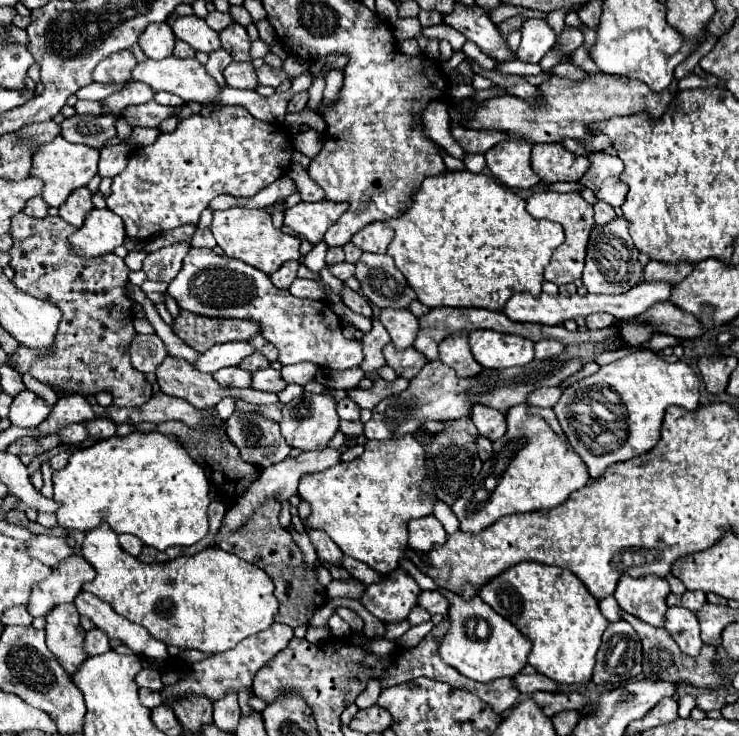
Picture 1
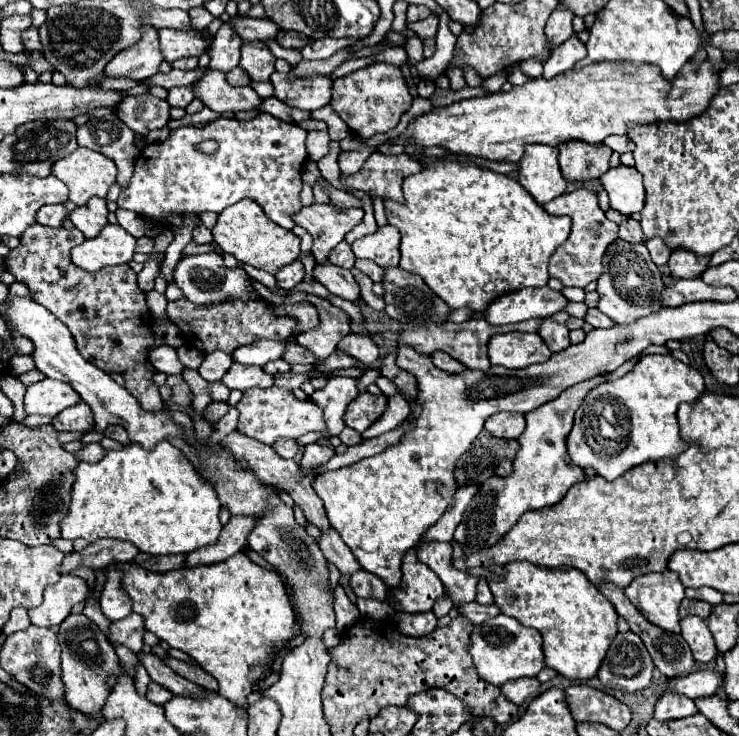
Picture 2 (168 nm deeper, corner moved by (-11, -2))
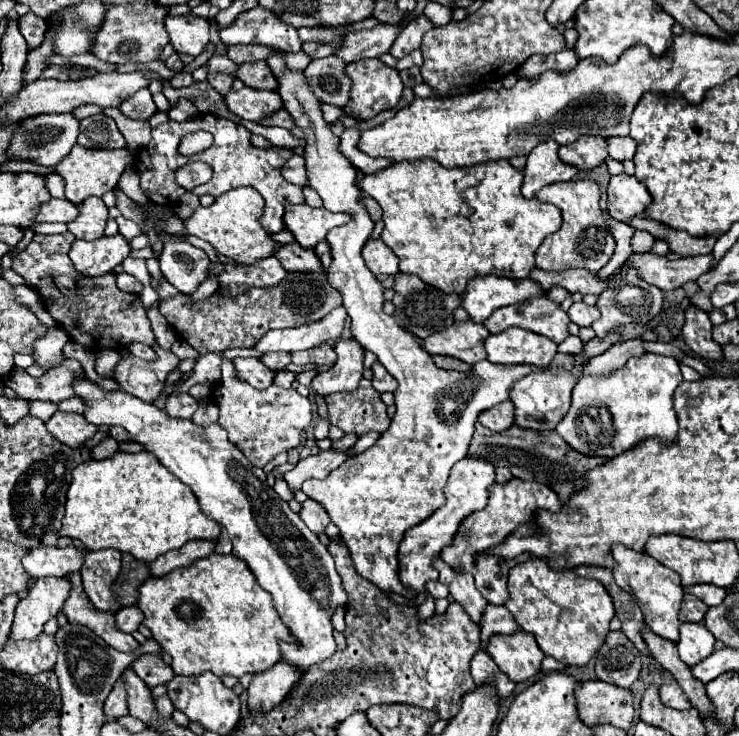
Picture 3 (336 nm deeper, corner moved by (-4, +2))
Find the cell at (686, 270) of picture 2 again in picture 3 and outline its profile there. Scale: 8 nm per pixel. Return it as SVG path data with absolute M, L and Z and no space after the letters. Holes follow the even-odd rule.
M633 217L631 221L627 221L627 225L635 227L635 229L647 229L653 237L661 237L667 241L671 253L677 253L679 257L693 257L693 255L705 255L713 251L715 245L715 237L701 237L695 239L691 235L687 235L685 231L677 231L671 229L659 221L653 219L645 219L645 217Z

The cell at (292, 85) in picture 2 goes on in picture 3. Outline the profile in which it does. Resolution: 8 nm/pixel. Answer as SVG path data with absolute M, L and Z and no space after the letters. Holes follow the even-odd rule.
M331 55L325 59L311 61L303 75L319 101L343 107L349 101L351 91L351 81L343 69L345 63L339 57Z

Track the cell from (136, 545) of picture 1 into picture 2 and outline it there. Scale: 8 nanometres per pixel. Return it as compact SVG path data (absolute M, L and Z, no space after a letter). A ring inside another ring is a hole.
M98 539L96 543L90 543L82 551L70 551L64 555L60 563L60 575L72 573L76 567L84 565L90 569L102 569L104 565L116 561L116 563L128 563L138 555L136 547L132 543L120 543L116 539Z

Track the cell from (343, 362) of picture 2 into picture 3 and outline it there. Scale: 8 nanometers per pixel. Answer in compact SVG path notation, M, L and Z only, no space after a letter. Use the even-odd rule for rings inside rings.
M277 371L275 373L275 385L279 385L279 387L293 387L293 383L295 383L295 373L291 373L291 371Z

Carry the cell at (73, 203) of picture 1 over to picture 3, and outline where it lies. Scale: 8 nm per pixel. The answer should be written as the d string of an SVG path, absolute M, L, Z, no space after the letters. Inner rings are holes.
M93 197L93 199L85 199L85 203L79 205L79 217L71 221L67 227L77 239L91 241L103 235L107 217L109 217L107 207L101 201L101 197Z

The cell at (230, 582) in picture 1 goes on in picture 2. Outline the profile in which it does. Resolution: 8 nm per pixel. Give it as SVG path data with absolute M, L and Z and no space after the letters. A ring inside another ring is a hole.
M242 551L230 559L214 565L200 565L194 569L178 569L168 573L150 573L134 563L116 565L124 571L122 587L134 601L134 613L144 617L146 629L166 641L170 647L184 651L194 659L206 673L216 677L220 685L220 695L248 707L246 695L252 691L252 685L260 681L274 661L274 655L284 649L284 643L294 637L294 611L284 595L284 583L280 577L266 567L252 563Z

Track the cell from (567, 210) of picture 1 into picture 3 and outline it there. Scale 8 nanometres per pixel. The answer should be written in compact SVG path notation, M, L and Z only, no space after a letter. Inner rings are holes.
M567 181L567 183L555 183L547 185L535 195L539 201L553 203L563 213L563 225L557 233L549 235L537 249L535 259L537 267L545 271L569 271L569 269L587 269L597 273L613 255L615 239L609 233L599 207L599 187L595 181Z

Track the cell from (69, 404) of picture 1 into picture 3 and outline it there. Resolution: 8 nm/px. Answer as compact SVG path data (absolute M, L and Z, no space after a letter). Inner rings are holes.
M57 411L45 425L47 431L67 447L81 447L97 433L97 427L93 427L81 413Z

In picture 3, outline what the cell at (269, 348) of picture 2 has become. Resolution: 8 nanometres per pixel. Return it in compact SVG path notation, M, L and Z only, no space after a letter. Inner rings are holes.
M337 307L321 321L301 325L297 329L273 329L267 335L263 335L253 349L259 355L273 353L273 351L291 353L291 351L299 351L299 349L311 349L315 345L337 339L343 331L345 319L347 319L345 307Z

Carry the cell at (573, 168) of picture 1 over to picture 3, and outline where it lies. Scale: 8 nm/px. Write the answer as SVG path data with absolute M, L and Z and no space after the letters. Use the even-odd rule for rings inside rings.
M581 135L575 143L559 147L559 159L583 171L591 171L607 157L607 143L603 137Z

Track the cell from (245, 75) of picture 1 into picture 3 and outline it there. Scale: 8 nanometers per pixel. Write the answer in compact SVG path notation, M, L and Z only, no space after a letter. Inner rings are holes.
M209 73L209 75L207 75L207 81L209 81L221 95L227 95L229 89L233 87L235 77L233 77L233 75L225 75L225 73Z

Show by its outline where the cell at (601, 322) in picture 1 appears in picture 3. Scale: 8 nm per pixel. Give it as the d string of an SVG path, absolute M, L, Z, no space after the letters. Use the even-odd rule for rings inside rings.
M579 301L579 303L571 305L571 309L567 311L567 315L579 327L589 327L595 319L599 319L599 309L597 307L589 307L583 301Z

